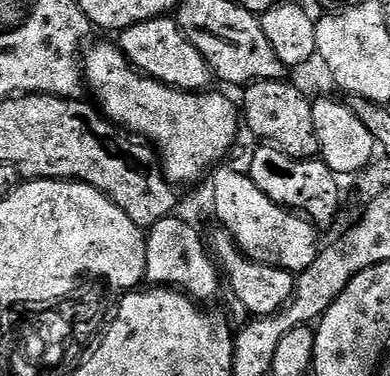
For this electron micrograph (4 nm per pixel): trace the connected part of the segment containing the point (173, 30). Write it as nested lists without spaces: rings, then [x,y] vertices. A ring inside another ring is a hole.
[[[159,17],[140,21],[120,32],[116,46],[135,71],[164,84],[165,87],[174,87],[177,91],[201,93],[211,86],[210,66],[204,61],[196,45],[188,41],[188,37],[180,29],[177,18]]]

